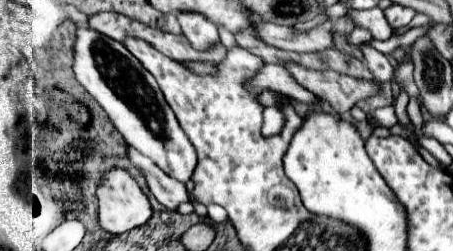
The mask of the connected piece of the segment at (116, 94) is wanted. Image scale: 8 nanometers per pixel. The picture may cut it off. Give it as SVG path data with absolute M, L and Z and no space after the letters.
M77 27L73 45L73 71L85 91L109 115L111 123L123 135L127 145L155 161L155 165L173 179L181 183L191 179L197 163L193 145L187 141L187 135L179 127L153 75L143 69L143 65L121 43L103 37L89 27Z

